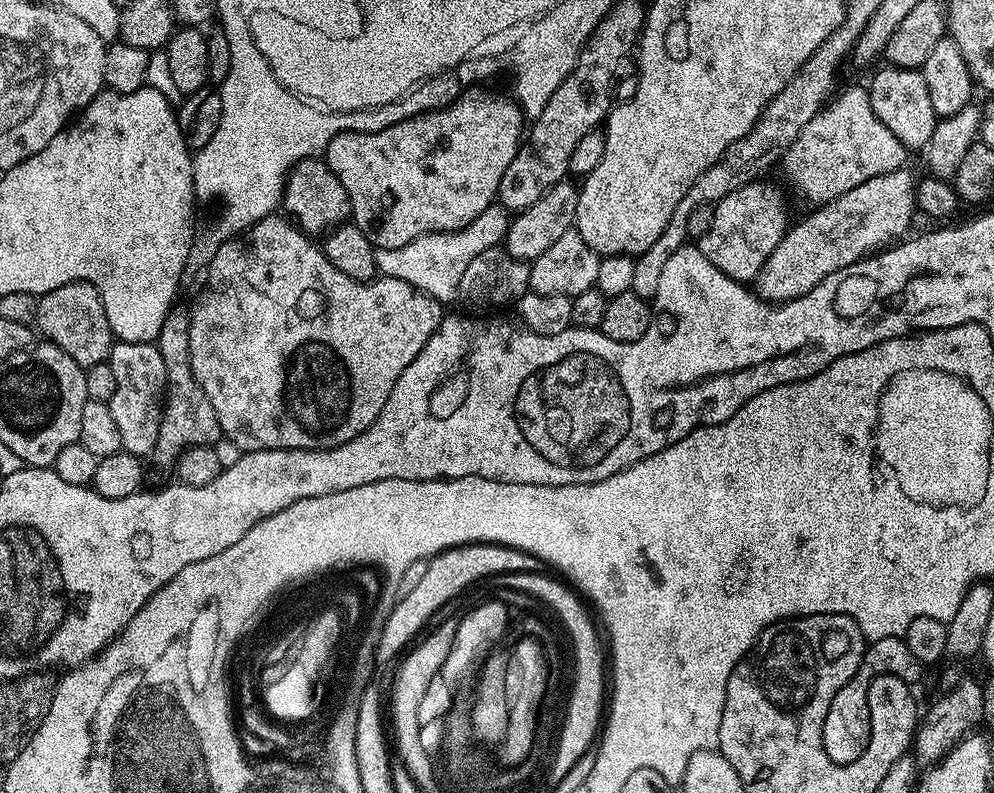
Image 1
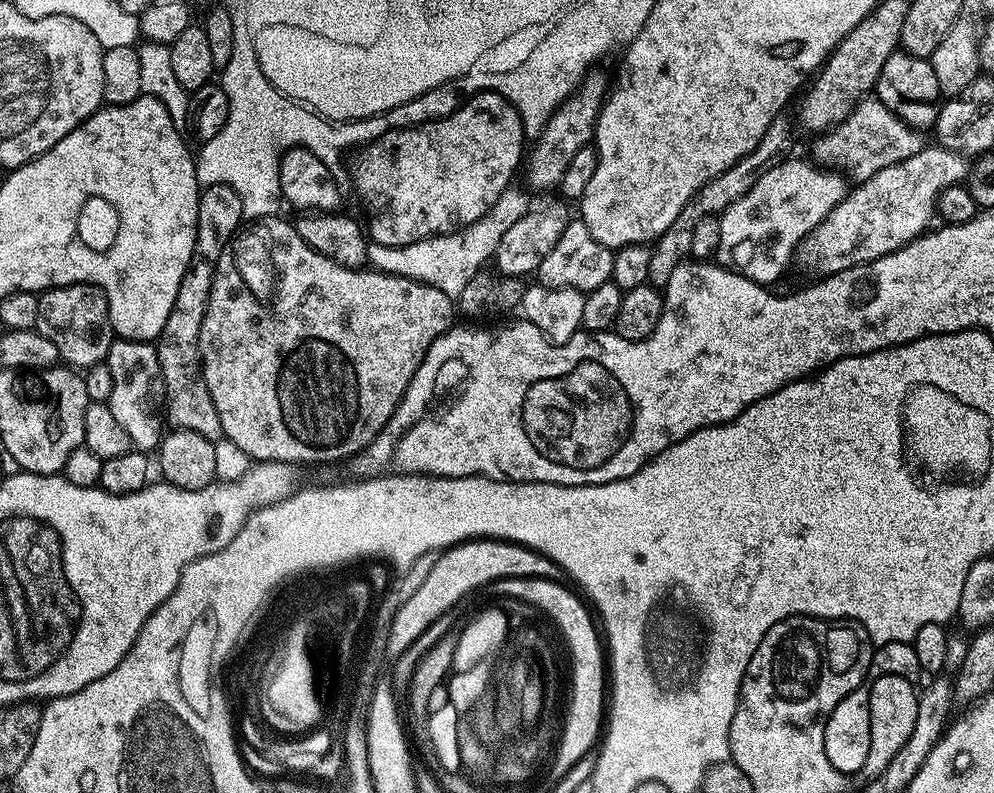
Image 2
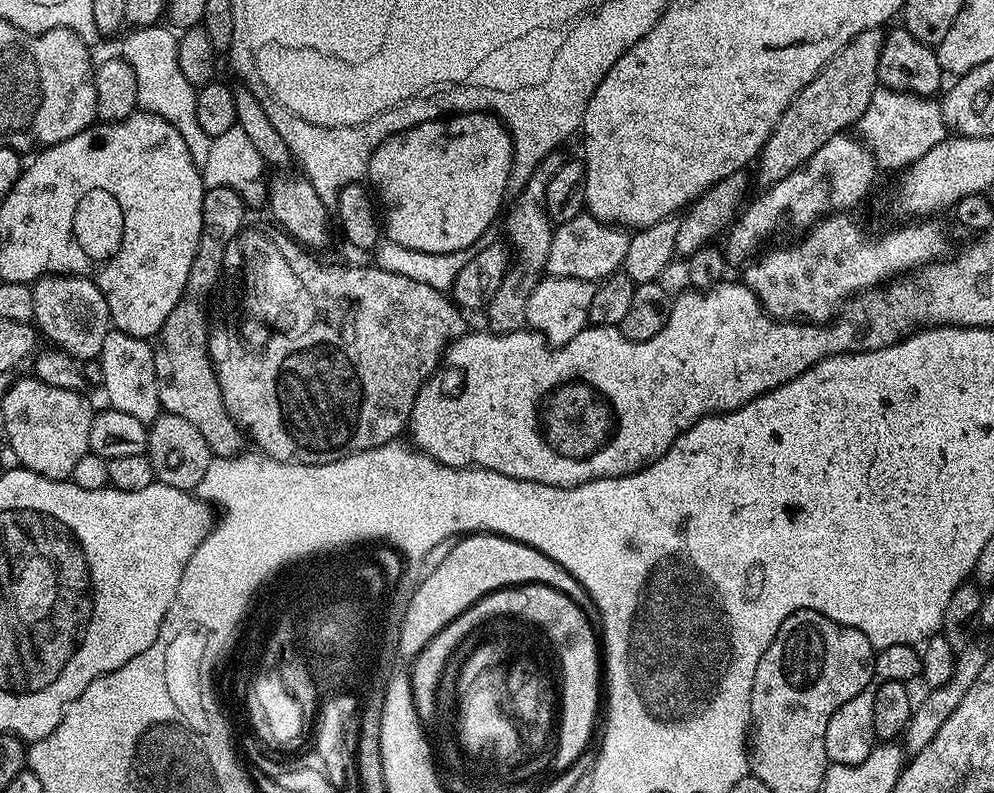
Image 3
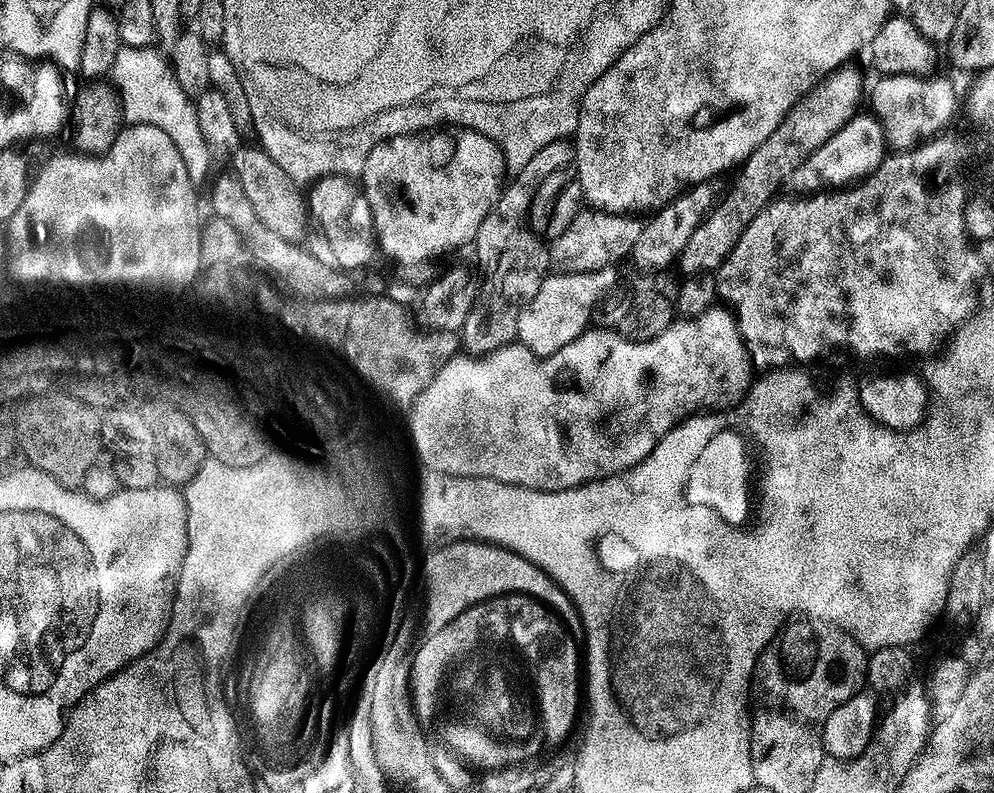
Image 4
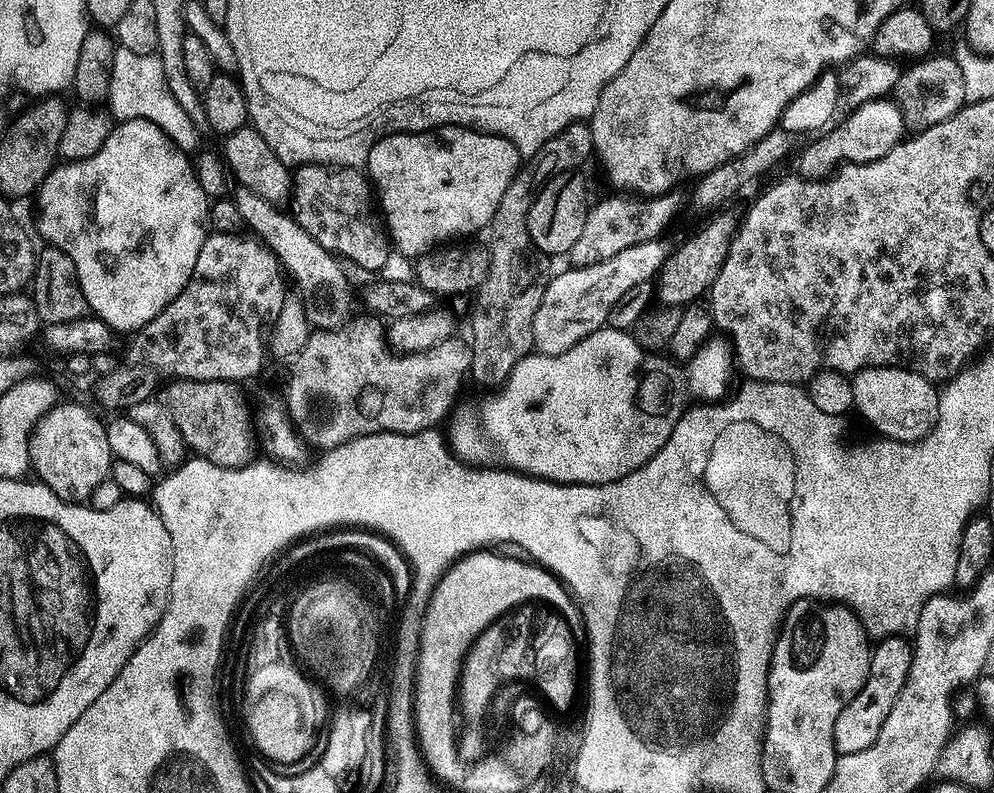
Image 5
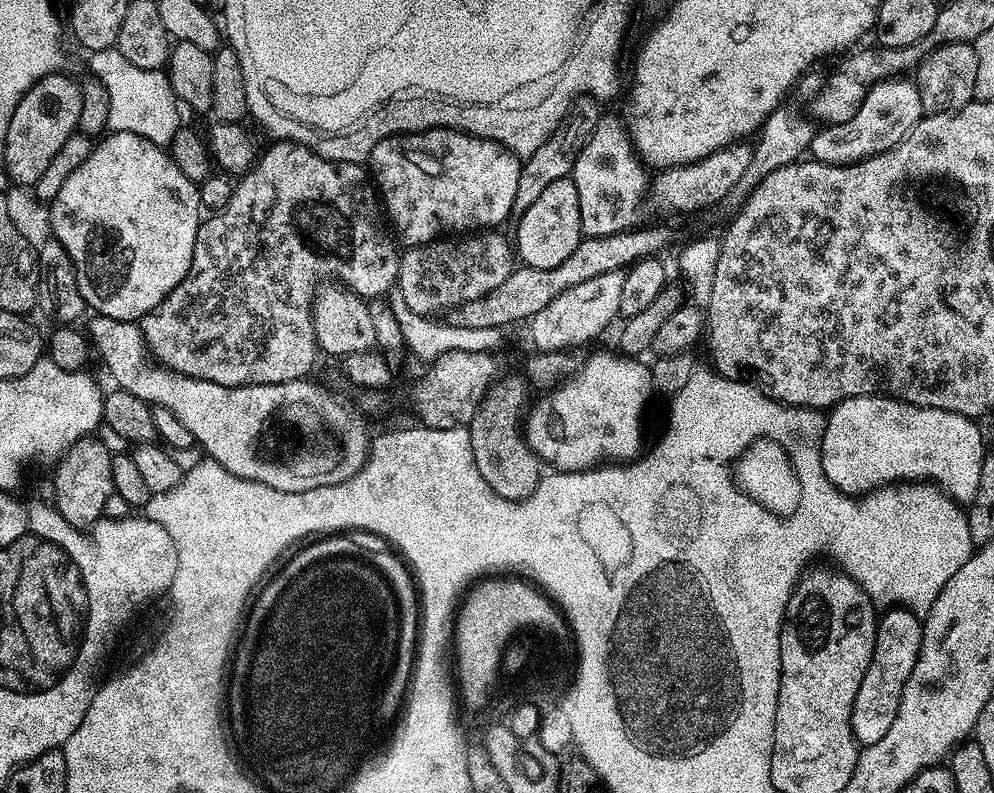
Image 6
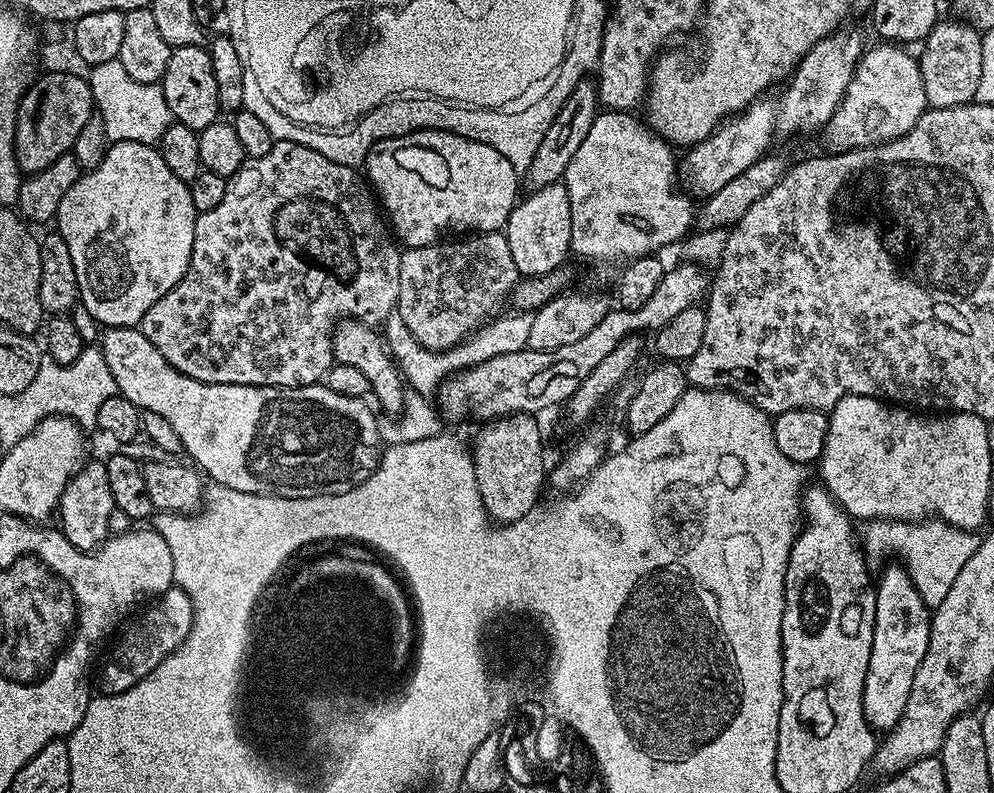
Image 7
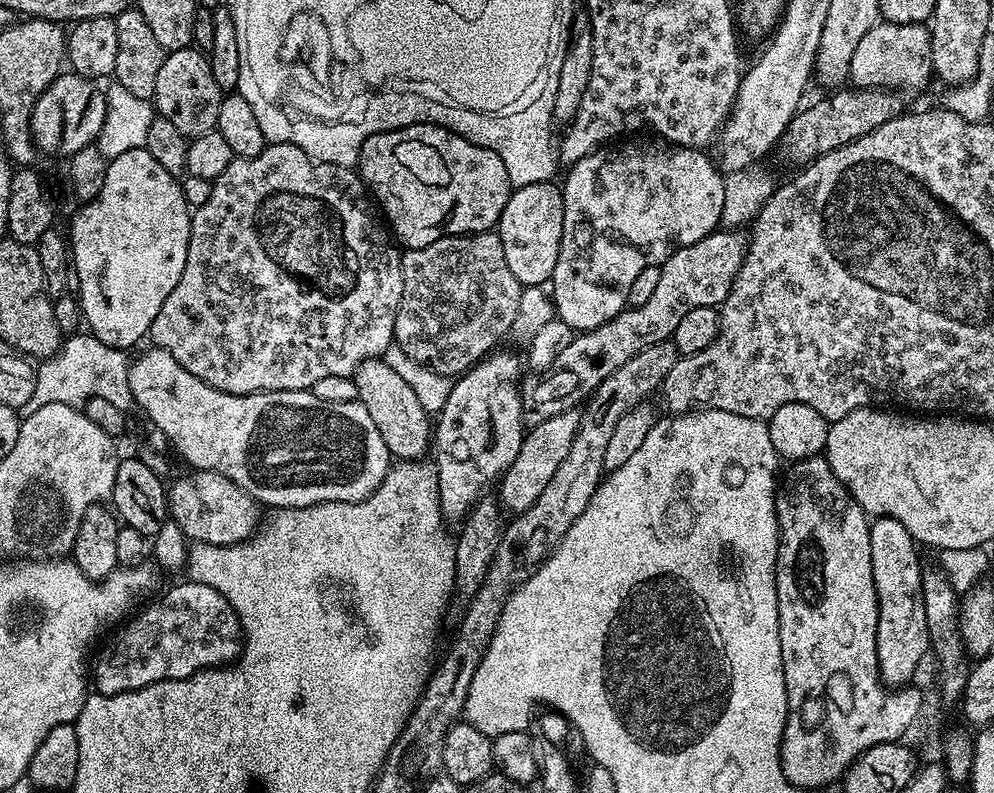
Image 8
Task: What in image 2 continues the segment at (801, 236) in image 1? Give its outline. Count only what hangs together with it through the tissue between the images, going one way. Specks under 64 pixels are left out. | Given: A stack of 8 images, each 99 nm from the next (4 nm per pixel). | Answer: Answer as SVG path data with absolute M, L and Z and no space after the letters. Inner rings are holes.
M926 146L918 150L918 154L906 158L906 162L886 166L886 170L878 170L878 174L859 181L844 197L844 200L804 239L803 251L808 251L813 266L820 271L820 274L841 272L859 264L868 264L894 250L906 247L911 240L924 235L931 225L928 223L937 215L939 196L948 187L963 185L969 178L970 169L970 160L967 155L941 146L933 147Z

